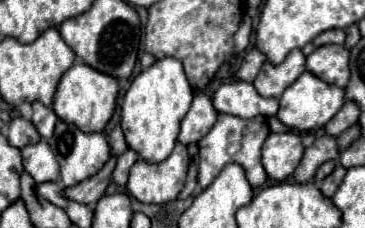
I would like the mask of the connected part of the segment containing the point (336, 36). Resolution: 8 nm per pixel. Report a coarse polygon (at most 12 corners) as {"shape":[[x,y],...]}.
{"shape":[[326,30],[312,42],[324,44],[344,44],[344,30]]}

